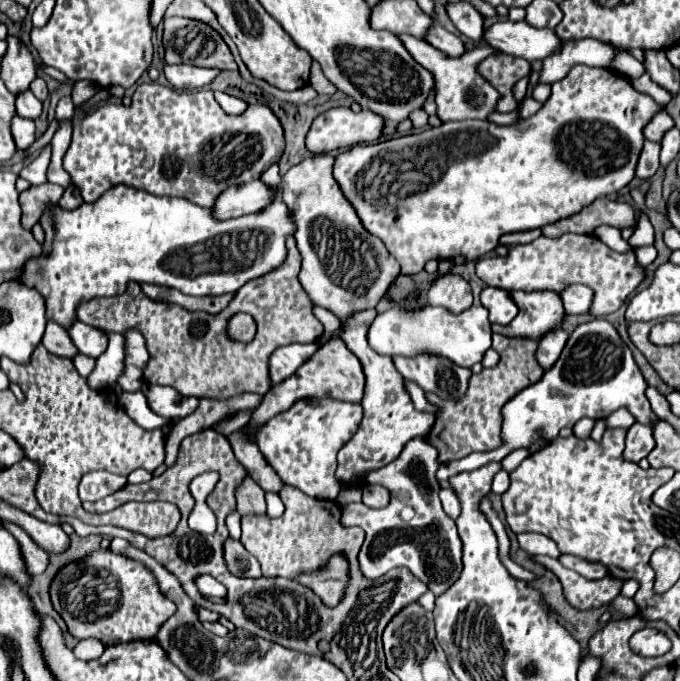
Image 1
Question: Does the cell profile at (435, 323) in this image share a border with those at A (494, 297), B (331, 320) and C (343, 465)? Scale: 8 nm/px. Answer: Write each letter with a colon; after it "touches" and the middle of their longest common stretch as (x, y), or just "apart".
A: touches (487, 312)
B: apart
C: touches (370, 345)

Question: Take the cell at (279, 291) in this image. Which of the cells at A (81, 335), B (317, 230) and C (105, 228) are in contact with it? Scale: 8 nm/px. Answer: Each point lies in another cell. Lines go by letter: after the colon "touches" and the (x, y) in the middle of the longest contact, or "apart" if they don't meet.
A: touches (91, 325)
B: touches (299, 271)
C: touches (107, 296)

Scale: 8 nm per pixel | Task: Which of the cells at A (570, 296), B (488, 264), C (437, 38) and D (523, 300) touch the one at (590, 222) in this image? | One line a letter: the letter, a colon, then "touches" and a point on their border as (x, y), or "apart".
A: apart
B: touches (567, 232)
C: apart
D: apart

